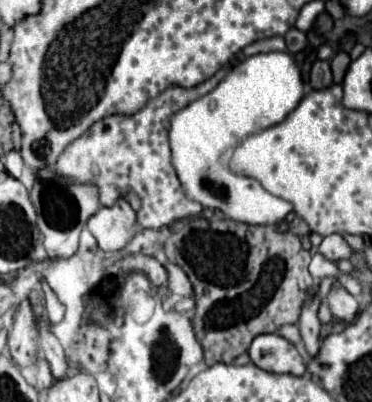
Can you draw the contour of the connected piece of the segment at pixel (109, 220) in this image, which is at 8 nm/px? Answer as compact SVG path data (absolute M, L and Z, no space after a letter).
M117 199L111 207L101 207L87 221L89 231L95 235L99 247L103 251L119 251L123 249L135 231L135 211L127 203L127 199Z

